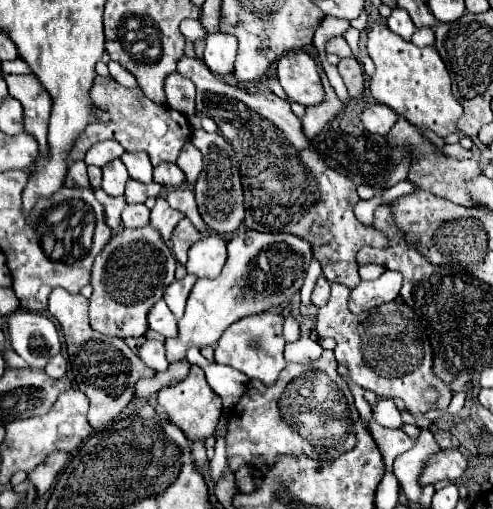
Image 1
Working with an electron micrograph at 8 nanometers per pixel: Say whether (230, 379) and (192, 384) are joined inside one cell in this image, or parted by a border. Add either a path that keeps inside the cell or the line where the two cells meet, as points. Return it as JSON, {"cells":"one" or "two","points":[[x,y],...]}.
{"cells":"two","points":[[191,365],[198,365],[204,370],[208,384],[222,399],[224,414]]}

